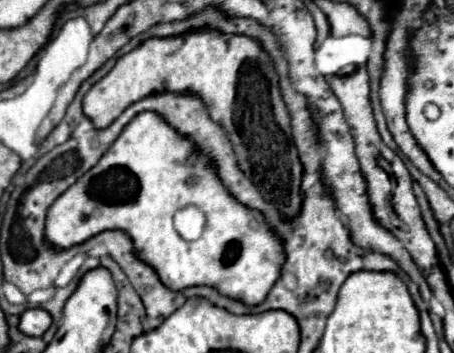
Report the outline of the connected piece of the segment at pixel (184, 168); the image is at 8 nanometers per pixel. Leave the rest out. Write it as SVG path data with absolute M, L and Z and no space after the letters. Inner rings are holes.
M147 111L137 115L109 147L113 149L113 169L105 173L99 169L91 169L81 177L85 183L89 183L89 189L113 189L113 205L91 199L87 195L87 185L83 181L77 181L49 207L45 219L45 243L49 243L49 247L57 247L57 251L63 251L73 245L85 243L87 239L103 231L125 231L125 235L133 239L133 251L137 251L137 257L143 263L149 263L149 267L157 271L161 283L165 283L165 287L169 287L171 291L207 285L221 291L221 295L237 299L245 305L263 303L265 295L279 279L279 271L285 261L283 247L269 231L263 215L247 209L237 199L233 199L225 191L217 173L209 167L209 161L193 151L189 143L189 139L173 131L157 113ZM187 205L195 205L205 215L203 235L195 241L185 241L173 227L173 215Z

